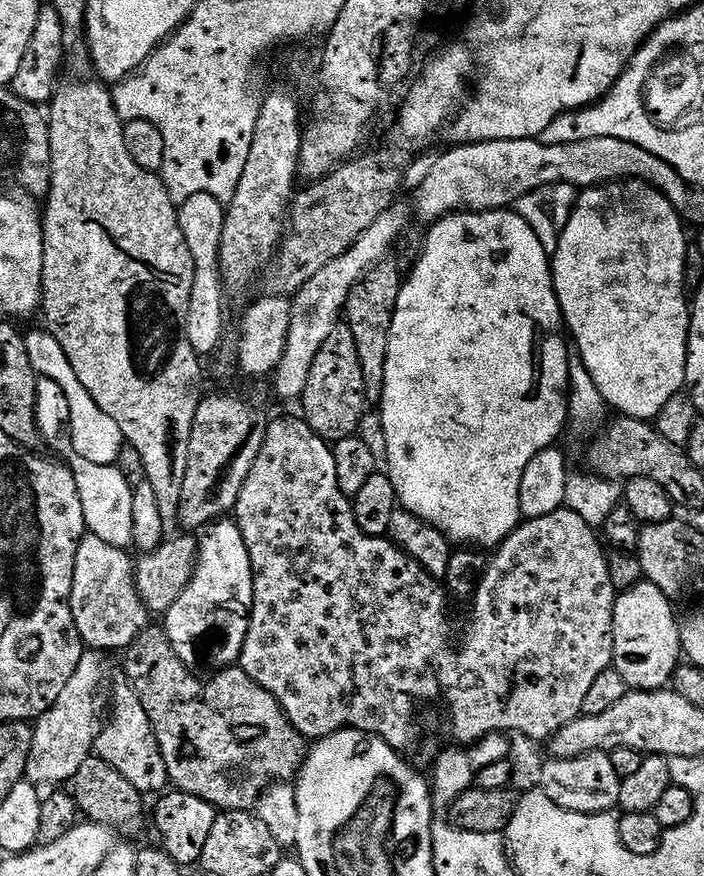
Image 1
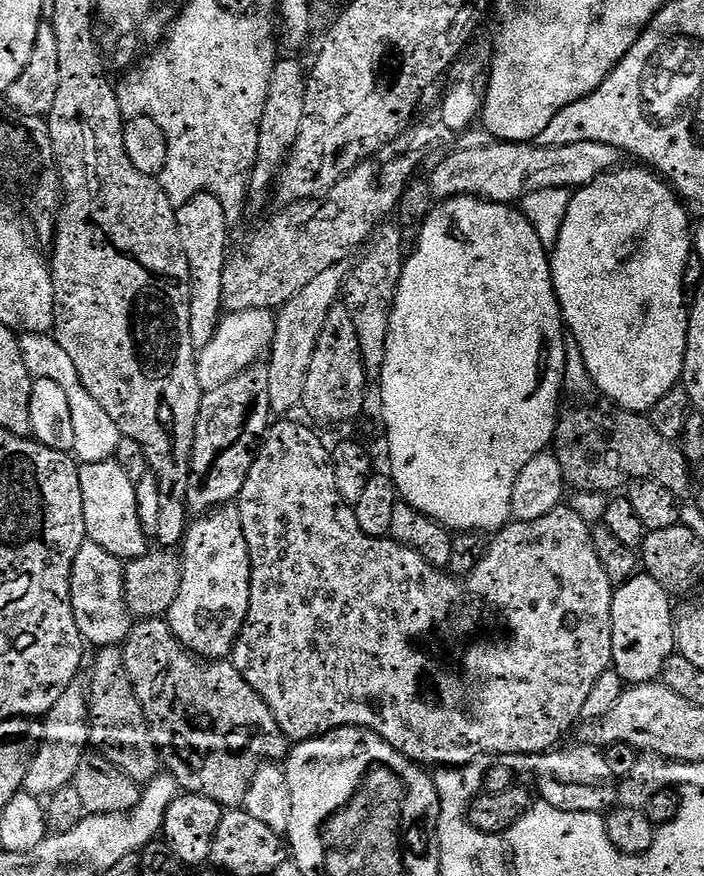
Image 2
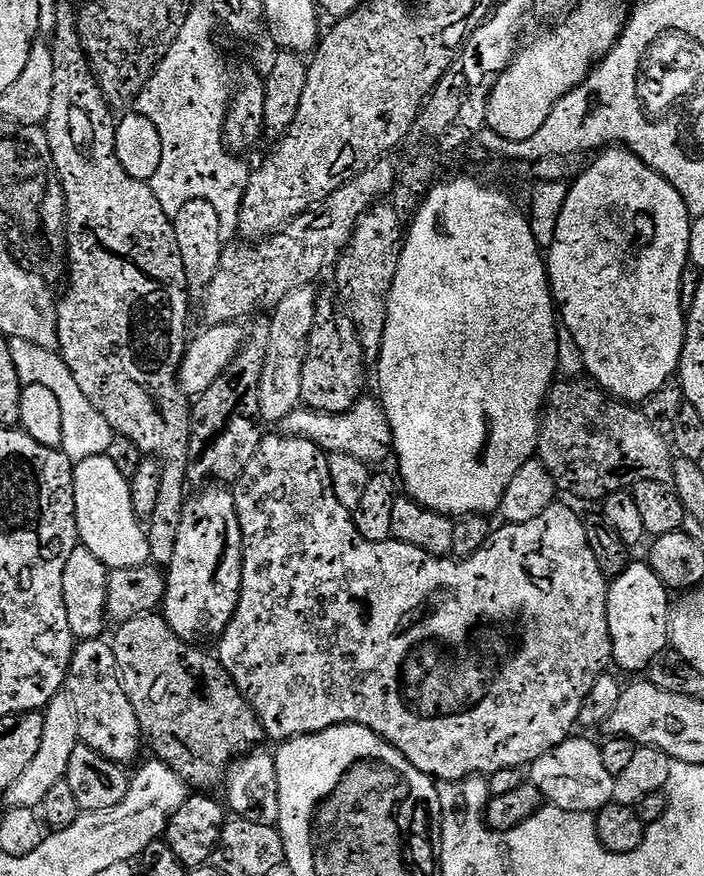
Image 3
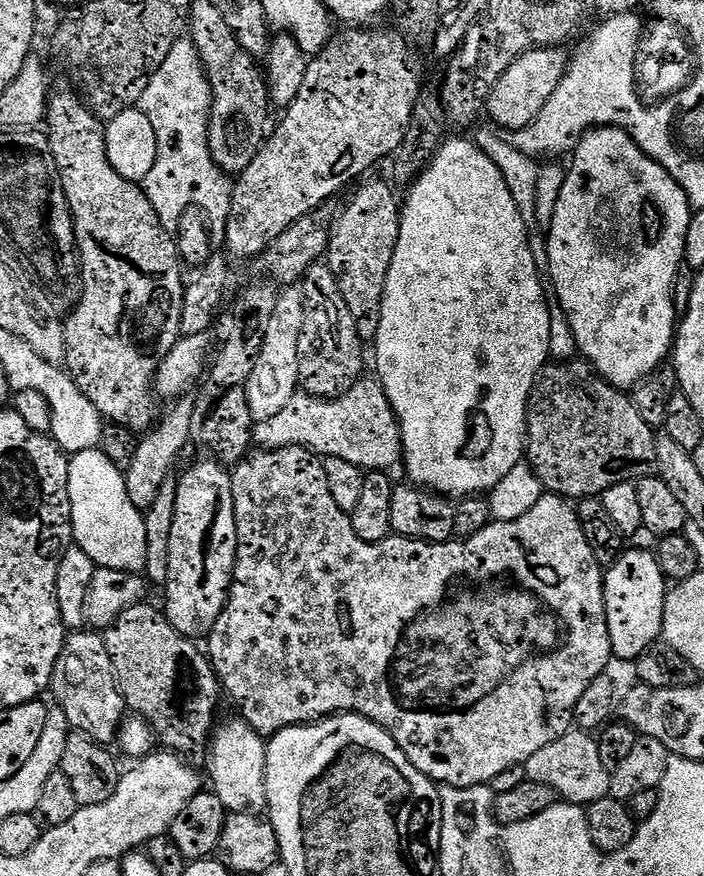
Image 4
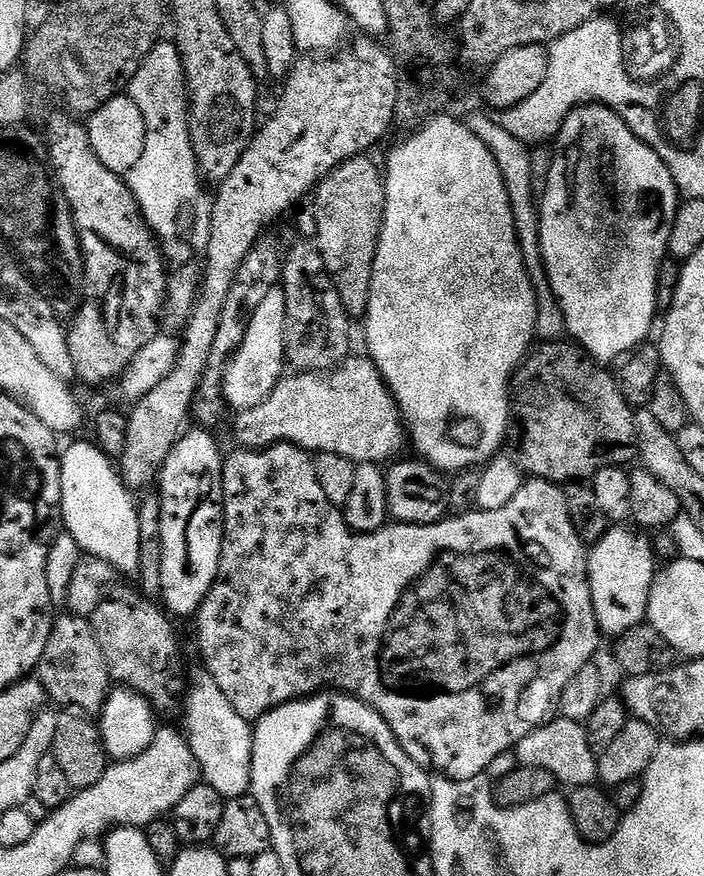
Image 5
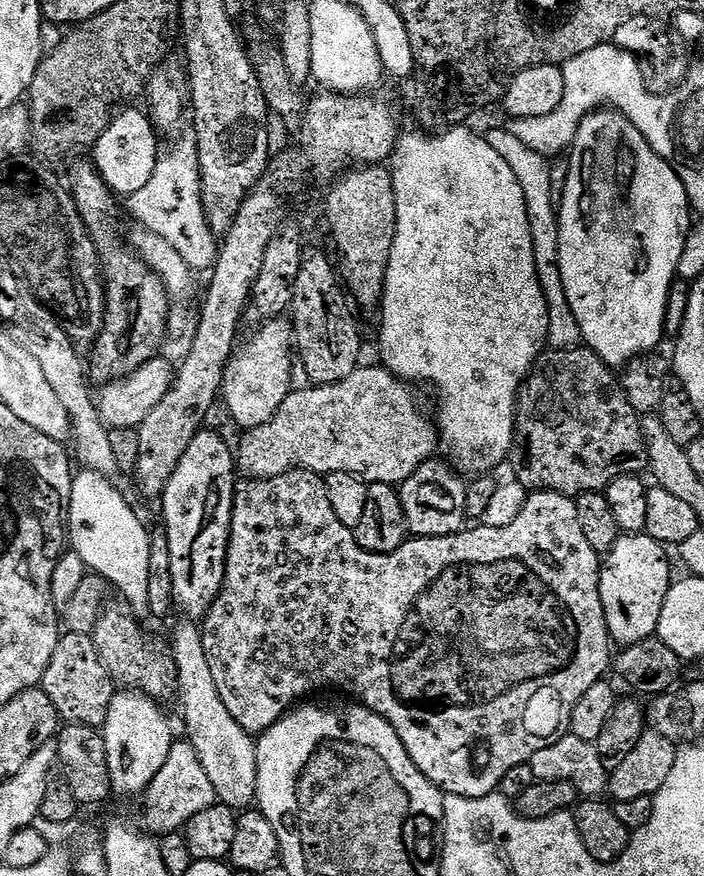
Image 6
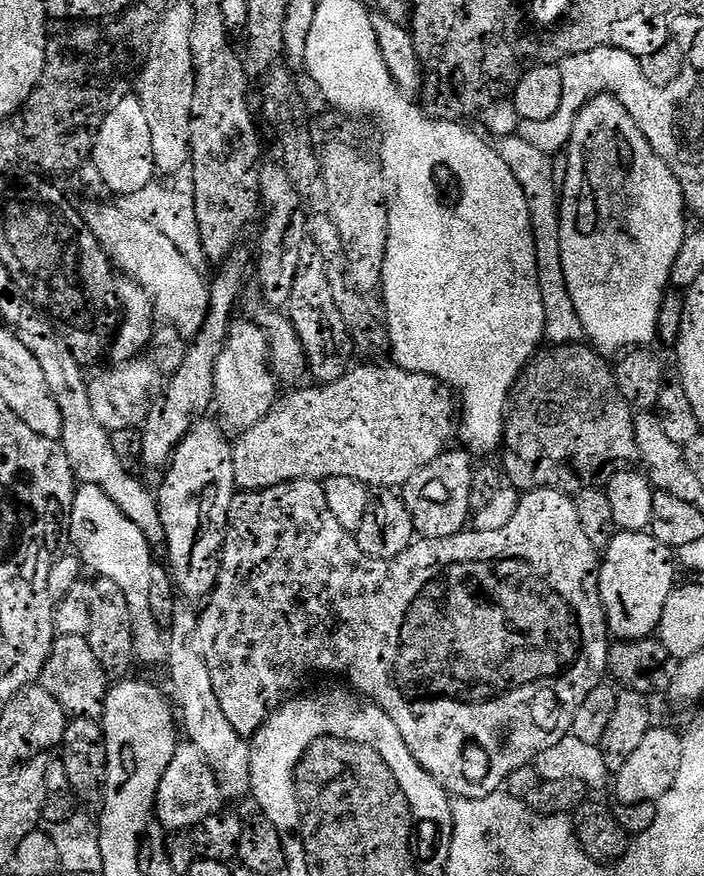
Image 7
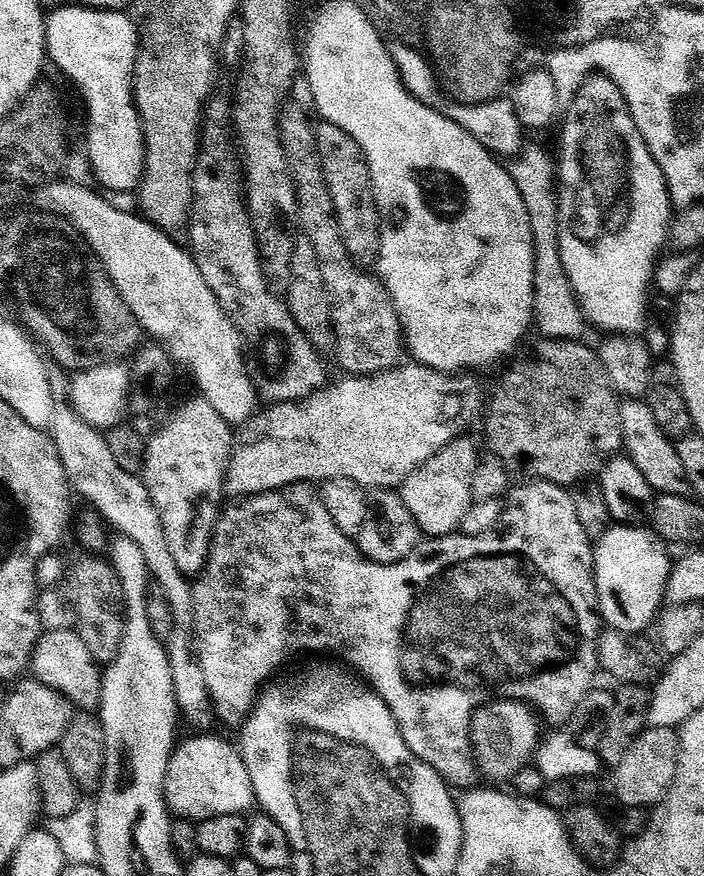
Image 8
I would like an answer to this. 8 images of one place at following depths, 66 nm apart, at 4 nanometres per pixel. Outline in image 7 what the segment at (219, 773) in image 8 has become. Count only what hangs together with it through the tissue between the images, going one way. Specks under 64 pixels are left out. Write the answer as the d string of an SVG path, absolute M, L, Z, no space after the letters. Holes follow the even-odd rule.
M187 742L177 743L174 758L170 758L170 766L166 766L166 774L162 774L162 782L156 794L156 819L161 829L190 830L202 822L202 818L210 818L210 814L221 811L220 802L220 786L202 750Z

